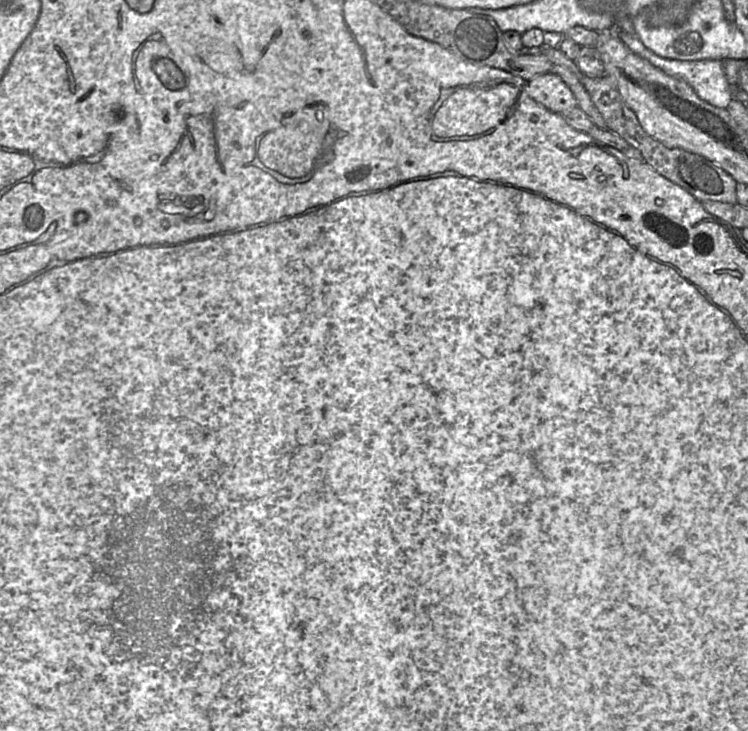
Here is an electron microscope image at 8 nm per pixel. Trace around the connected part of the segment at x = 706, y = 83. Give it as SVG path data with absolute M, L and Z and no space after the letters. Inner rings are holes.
M620 30L613 31L618 34L620 39L632 52L648 60L651 64L664 71L666 74L686 81L702 100L708 102L712 106L723 109L725 109L730 103L732 96L730 92L730 85L728 84L723 71L723 60L680 61L662 58L648 49L635 33Z

